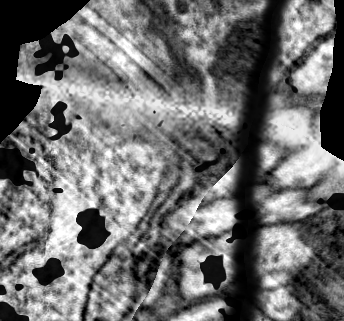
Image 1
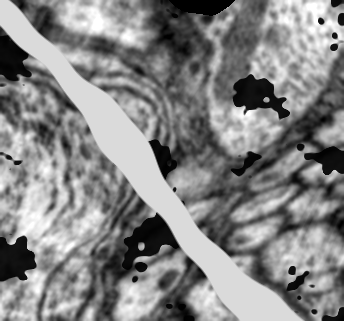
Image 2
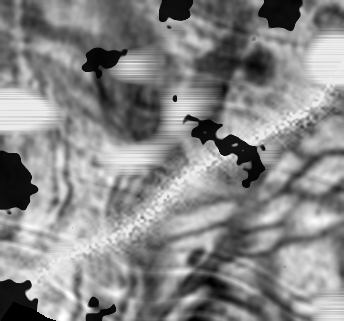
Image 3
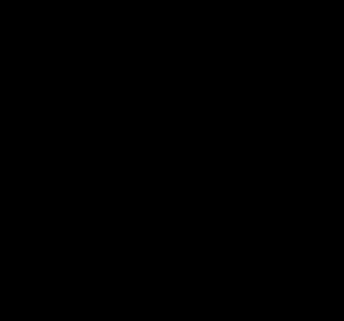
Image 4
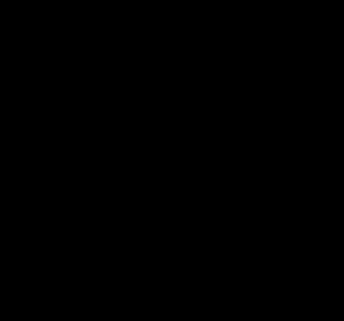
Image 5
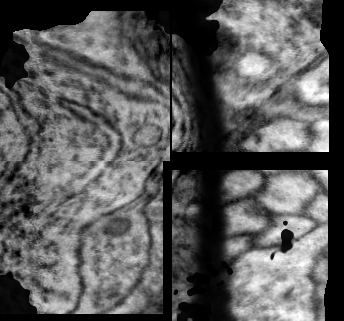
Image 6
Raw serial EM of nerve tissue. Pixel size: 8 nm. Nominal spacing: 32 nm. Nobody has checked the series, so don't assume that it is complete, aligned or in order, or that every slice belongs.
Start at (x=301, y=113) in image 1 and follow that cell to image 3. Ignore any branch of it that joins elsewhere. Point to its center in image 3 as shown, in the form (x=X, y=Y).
(x=340, y=132)

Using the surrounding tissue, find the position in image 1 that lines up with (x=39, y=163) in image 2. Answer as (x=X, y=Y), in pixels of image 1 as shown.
(x=68, y=175)

